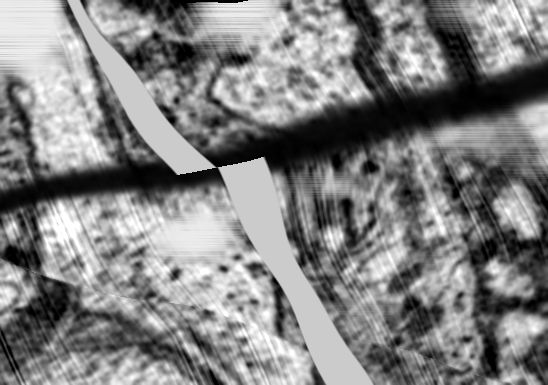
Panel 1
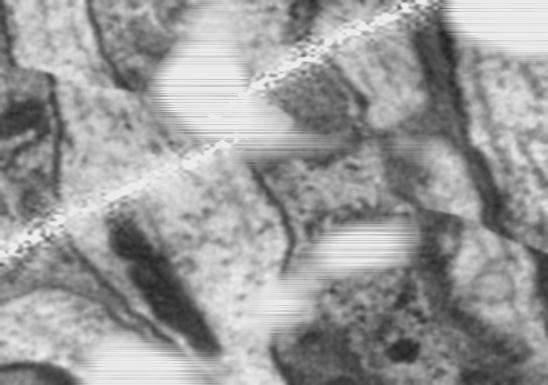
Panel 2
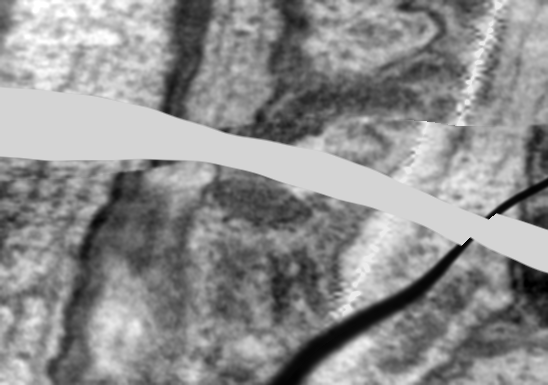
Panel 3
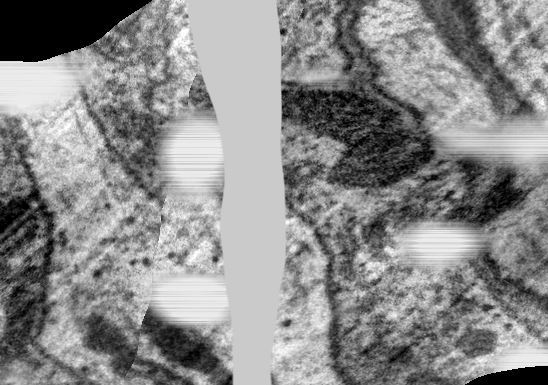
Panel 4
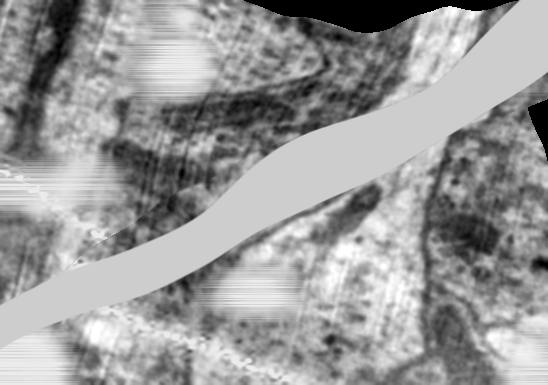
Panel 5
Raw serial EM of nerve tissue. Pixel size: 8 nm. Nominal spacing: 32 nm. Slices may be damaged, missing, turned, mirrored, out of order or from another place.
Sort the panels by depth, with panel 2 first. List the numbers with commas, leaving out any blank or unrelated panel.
2, 4, 3, 1, 5

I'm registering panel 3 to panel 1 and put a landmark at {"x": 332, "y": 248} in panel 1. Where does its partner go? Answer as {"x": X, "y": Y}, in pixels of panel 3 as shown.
{"x": 300, "y": 305}

